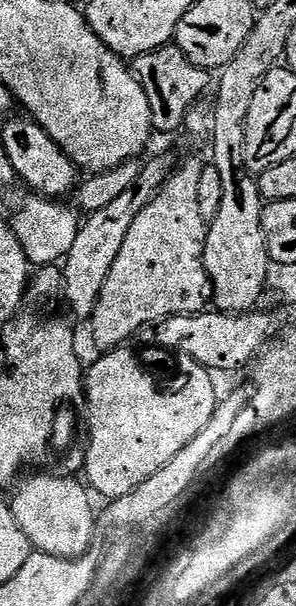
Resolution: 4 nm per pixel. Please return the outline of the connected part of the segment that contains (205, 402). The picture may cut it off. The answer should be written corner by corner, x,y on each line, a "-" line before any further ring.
130,348
103,353
85,375
90,436
85,481
95,495
103,494
106,500
128,496
128,492
140,488
144,480
156,476
180,448
189,444
214,419
220,405
218,390
214,387
215,375
192,360
192,356
177,355
182,379
174,390
165,390
142,367
141,360
126,349

